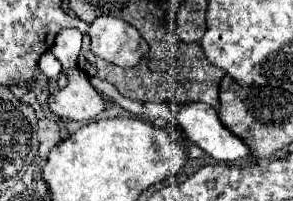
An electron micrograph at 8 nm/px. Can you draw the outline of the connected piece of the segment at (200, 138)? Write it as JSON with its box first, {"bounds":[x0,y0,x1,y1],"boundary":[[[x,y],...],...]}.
{"bounds":[173,102,251,164],"boundary":[[[197,102],[175,108],[173,114],[187,140],[195,142],[215,160],[227,164],[241,164],[243,160],[251,158],[251,150],[247,150],[247,144],[243,144],[239,136],[223,126],[215,108]]]}

